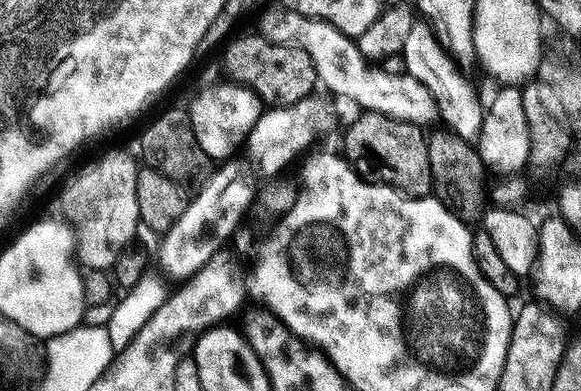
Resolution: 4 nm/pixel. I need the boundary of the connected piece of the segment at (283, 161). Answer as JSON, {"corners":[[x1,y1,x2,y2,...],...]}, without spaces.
{"corners":[[313,92,307,98,298,100,298,104,273,106,261,113,258,124,254,124,246,143,247,161,253,167,256,165,264,174,276,174,331,128,332,106,323,102,318,95,319,93]]}

